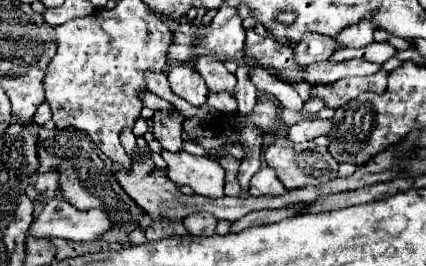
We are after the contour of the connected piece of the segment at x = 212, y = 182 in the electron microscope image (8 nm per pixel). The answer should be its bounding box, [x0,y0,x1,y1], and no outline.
[162,150,224,198]

